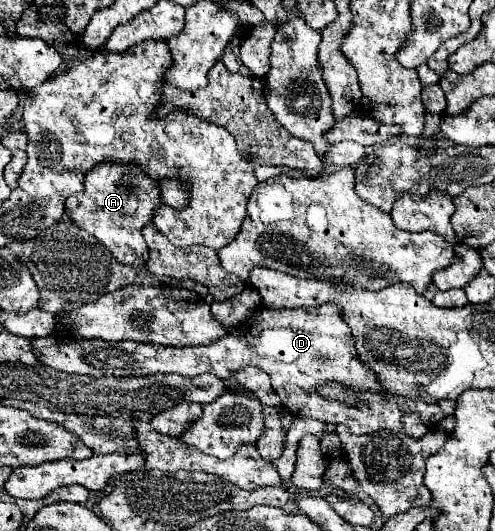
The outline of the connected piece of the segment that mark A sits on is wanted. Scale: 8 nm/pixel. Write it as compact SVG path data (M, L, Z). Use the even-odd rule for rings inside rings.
M105 162L97 164L97 168L91 168L85 174L83 186L83 192L79 192L77 196L69 196L65 202L65 210L71 220L79 228L85 228L89 234L93 234L105 248L113 252L119 262L135 268L145 266L145 260L149 256L141 230L143 226L153 222L153 214L159 208L161 190L157 182L145 176L145 172L137 168L137 164Z

